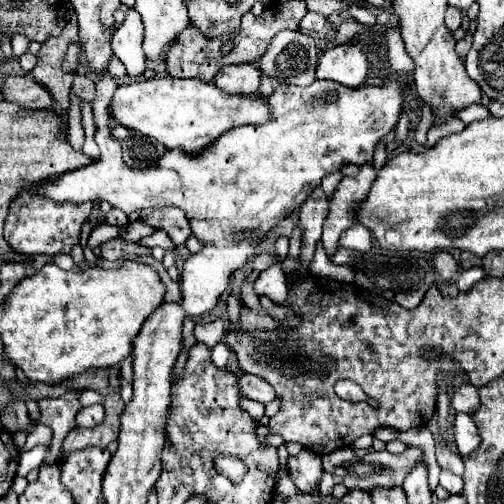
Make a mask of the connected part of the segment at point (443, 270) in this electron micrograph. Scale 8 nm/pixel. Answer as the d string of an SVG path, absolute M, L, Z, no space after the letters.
M439 252L439 254L434 256L434 267L441 274L441 278L451 280L451 276L458 271L459 265L449 252Z

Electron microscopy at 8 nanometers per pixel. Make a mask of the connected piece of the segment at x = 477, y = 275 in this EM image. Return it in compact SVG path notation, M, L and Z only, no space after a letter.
M473 266L473 268L469 268L469 270L463 270L463 272L457 276L457 286L459 286L461 292L467 292L467 290L469 290L477 280L481 280L481 278L485 278L483 268Z

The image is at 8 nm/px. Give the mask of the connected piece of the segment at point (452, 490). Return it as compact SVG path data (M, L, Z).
M441 470L441 482L439 482L449 494L461 494L463 490L463 478L451 474L449 470Z

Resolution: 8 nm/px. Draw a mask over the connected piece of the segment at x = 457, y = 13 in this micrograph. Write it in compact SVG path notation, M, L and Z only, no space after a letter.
M447 8L447 12L445 12L445 26L447 26L451 32L455 32L455 30L461 26L461 10L457 10L457 8Z

